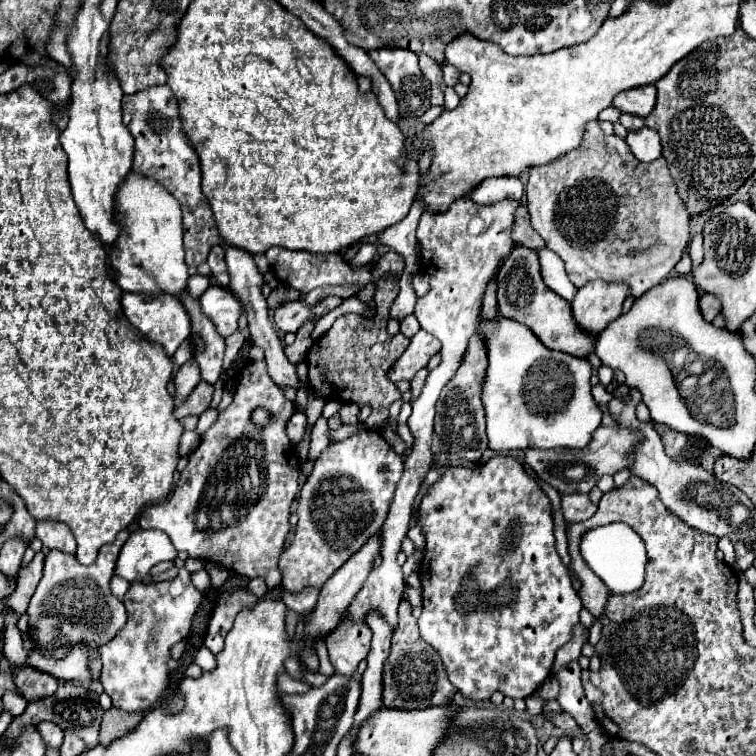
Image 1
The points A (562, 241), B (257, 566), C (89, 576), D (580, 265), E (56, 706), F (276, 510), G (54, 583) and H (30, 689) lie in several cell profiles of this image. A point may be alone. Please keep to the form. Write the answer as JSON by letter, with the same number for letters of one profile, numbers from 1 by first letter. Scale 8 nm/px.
{"A":1,"B":2,"C":3,"D":1,"E":4,"F":2,"G":3,"H":5}

